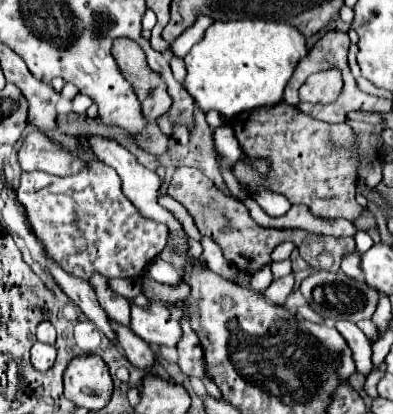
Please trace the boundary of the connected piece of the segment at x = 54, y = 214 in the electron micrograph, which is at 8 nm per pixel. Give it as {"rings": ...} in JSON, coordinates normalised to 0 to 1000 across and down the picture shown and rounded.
{"rings":[[[239,386],[219,411],[188,425],[150,428],[115,415],[59,415],[41,459],[51,493],[66,502],[76,546],[87,565],[107,580],[122,614],[178,662],[204,671],[229,671],[229,662],[254,657],[275,671],[356,671],[366,647],[397,623],[427,575],[427,551],[382,527],[366,527],[351,502],[316,473],[310,440],[295,411]]]}

